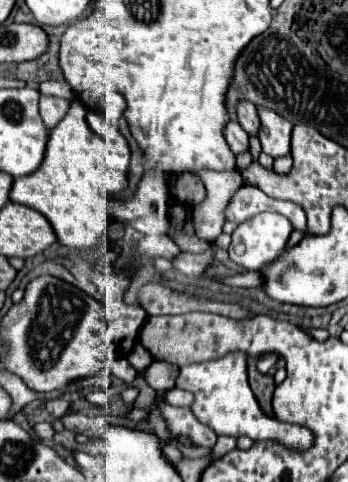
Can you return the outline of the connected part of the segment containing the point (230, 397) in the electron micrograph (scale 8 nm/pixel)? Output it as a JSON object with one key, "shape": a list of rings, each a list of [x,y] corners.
{"shape":[[[228,353],[226,357],[200,363],[200,365],[188,365],[180,369],[180,375],[176,379],[176,387],[192,391],[194,415],[208,427],[212,427],[218,435],[232,435],[232,437],[250,437],[254,441],[276,441],[296,451],[306,451],[314,443],[312,433],[306,431],[306,427],[294,425],[294,423],[282,423],[276,417],[268,417],[262,407],[258,405],[246,375],[246,355],[244,353]]]}

